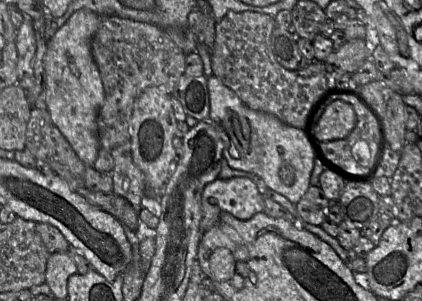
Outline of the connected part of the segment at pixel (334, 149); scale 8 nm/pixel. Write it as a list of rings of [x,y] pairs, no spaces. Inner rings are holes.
[[[341,95],[335,100],[341,100],[350,104],[357,117],[356,126],[344,139],[321,142],[321,150],[326,156],[329,166],[343,174],[343,177],[357,178],[366,176],[376,163],[380,149],[380,132],[375,118],[371,113],[353,96]]]

